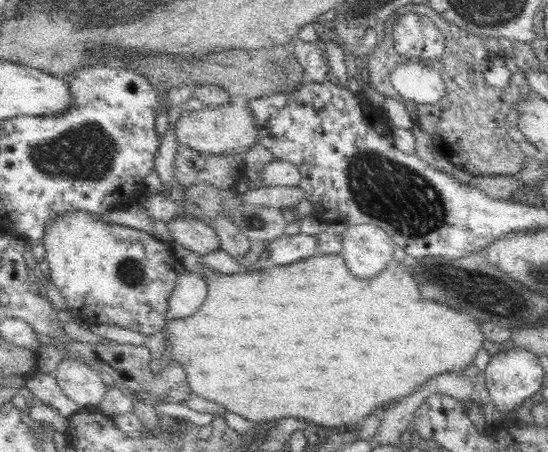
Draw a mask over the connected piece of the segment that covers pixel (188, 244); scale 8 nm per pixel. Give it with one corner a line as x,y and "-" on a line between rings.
185,213
171,219
166,225
172,238
187,251
191,250
201,256
221,248
215,230
207,225
205,219
199,220

